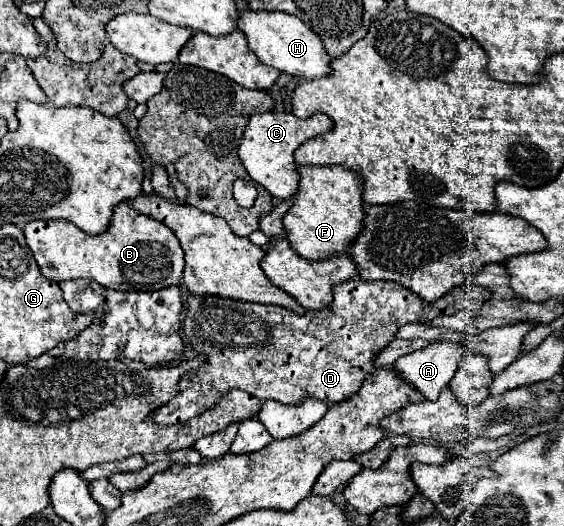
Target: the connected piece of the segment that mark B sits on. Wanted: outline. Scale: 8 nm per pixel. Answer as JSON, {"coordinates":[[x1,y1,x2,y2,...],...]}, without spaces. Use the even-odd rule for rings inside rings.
{"coordinates":[[124,203,124,211,116,211,112,217,112,225,102,235,88,235,80,231,76,225,68,221,34,221,28,225,26,243,42,271,44,277,52,281,66,281,66,279,92,279,100,285,116,291,158,291,170,285,178,285,184,269,184,251,176,241,176,235,162,225,160,221,134,211,128,203]]}

